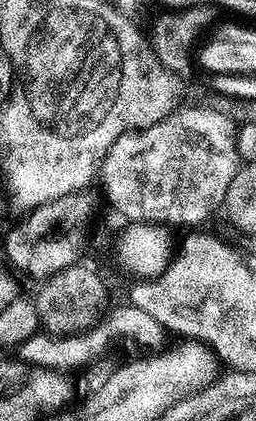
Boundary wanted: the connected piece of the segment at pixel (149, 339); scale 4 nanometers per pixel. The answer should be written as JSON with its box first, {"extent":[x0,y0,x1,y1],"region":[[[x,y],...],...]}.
{"extent":[17,303,168,369],"region":[[[123,303],[113,309],[114,306],[93,329],[81,334],[77,339],[59,339],[55,334],[45,331],[33,333],[31,337],[17,346],[17,356],[27,365],[38,365],[42,369],[48,369],[59,364],[57,361],[61,353],[67,353],[68,356],[74,357],[76,364],[82,365],[89,357],[100,356],[113,341],[118,341],[121,337],[127,337],[128,340],[135,341],[138,345],[158,345],[165,337],[168,337],[162,325],[152,319],[147,312],[140,311],[139,307]]]}

